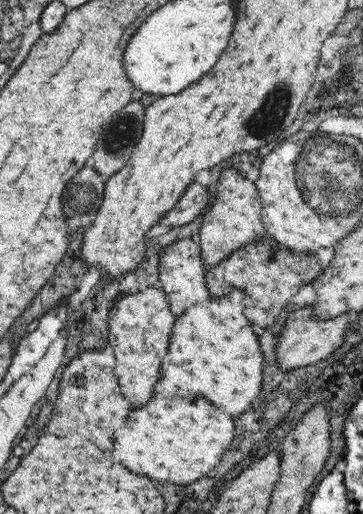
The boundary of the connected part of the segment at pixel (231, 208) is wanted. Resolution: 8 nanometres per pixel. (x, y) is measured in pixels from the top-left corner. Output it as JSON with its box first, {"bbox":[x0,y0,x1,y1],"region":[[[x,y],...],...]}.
{"bbox":[199,167,268,268],"region":[[[227,167],[217,181],[216,198],[206,209],[207,212],[199,230],[200,256],[206,268],[218,265],[220,261],[224,261],[230,253],[238,251],[240,247],[258,243],[268,236],[264,222],[260,218],[260,207],[260,196],[255,182]]]}

